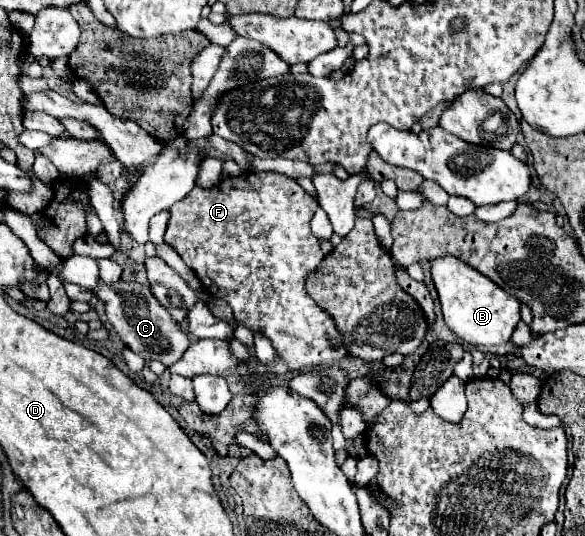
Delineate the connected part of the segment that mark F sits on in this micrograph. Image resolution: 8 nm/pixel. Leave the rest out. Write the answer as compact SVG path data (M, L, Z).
M247 171L241 177L225 177L211 189L195 187L183 201L169 209L171 219L165 231L165 243L171 245L187 267L195 271L203 291L209 297L229 303L235 319L239 319L253 333L267 337L275 355L281 357L291 371L333 367L349 357L335 321L325 309L319 309L319 305L305 291L305 275L323 259L319 241L309 227L317 207L317 197L307 193L291 177L283 173Z

